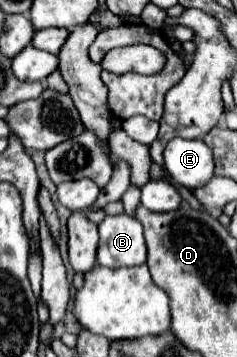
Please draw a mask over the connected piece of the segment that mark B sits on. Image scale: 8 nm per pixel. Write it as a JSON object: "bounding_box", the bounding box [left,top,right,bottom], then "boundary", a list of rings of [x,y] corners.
{"bounding_box":[97,215,147,269],"boundary":[[[117,215],[105,217],[99,223],[99,251],[97,263],[103,267],[119,269],[141,265],[147,259],[143,227],[131,215]]]}

